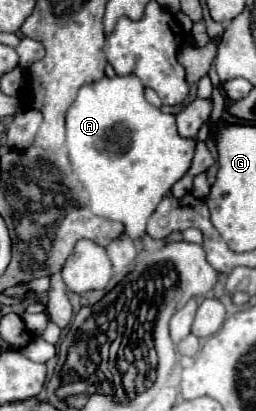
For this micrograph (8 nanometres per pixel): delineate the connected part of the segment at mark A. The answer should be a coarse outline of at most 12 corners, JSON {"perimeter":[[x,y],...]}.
{"perimeter":[[130,76],[82,86],[70,164],[138,240],[194,140]]}

